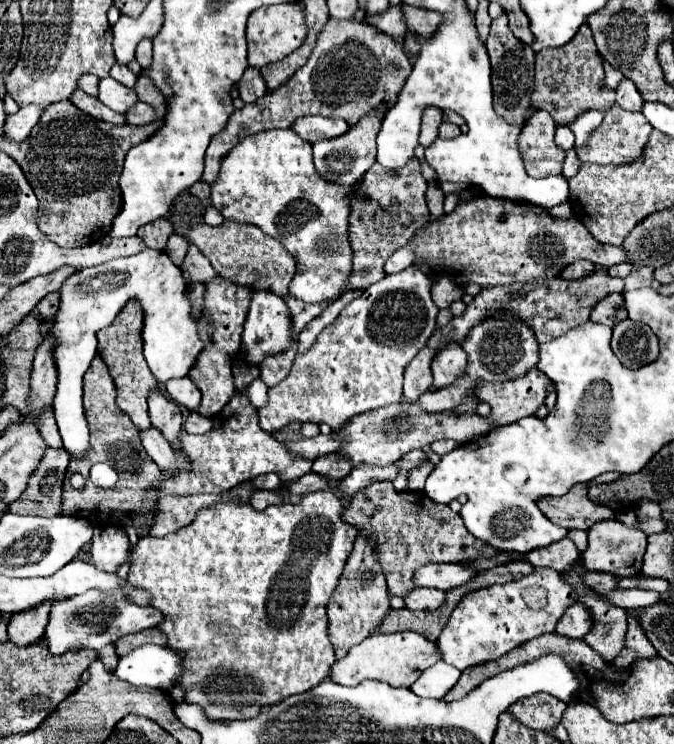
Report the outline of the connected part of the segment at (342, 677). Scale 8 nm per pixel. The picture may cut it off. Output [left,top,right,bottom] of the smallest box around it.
[329,631,439,687]

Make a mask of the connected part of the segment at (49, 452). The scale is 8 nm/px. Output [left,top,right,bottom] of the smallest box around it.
[9,447,69,517]

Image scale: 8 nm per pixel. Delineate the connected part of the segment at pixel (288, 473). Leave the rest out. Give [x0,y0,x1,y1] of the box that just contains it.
[159,365,313,495]

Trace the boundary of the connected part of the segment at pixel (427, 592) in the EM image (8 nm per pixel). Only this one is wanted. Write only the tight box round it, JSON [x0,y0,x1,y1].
[403,589,445,611]

